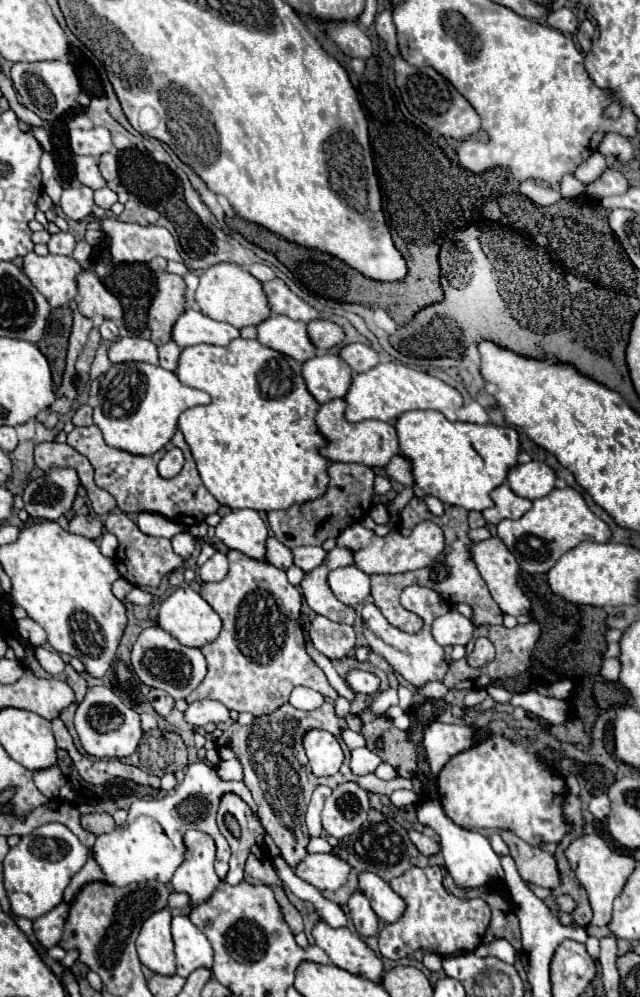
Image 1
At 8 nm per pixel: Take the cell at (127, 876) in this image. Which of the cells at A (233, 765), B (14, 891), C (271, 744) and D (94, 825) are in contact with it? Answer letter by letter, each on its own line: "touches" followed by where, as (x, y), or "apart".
A: touches (225, 779)
B: touches (93, 853)
C: touches (251, 796)
D: touches (106, 833)

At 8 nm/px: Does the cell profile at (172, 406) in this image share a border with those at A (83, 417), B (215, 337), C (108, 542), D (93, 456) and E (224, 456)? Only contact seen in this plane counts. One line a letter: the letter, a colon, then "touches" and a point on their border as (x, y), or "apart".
A: touches (92, 414)
B: apart
C: apart
D: touches (126, 450)
E: touches (195, 388)

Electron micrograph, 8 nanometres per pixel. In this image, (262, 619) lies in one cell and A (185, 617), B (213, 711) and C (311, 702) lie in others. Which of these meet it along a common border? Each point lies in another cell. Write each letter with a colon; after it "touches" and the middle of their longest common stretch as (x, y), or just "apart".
A: touches (216, 613)
B: touches (211, 699)
C: touches (307, 687)

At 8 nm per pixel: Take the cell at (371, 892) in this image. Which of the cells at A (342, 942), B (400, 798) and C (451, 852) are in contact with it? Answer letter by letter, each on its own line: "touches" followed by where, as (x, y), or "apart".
A: apart
B: apart
C: apart

